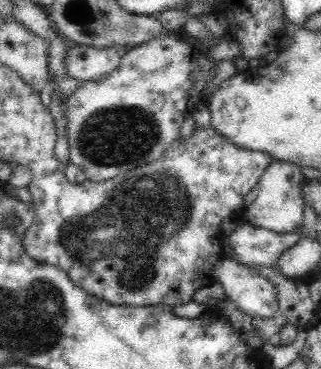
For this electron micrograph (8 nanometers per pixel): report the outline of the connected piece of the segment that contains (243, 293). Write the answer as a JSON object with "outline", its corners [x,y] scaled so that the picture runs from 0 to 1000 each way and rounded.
{"outline":[[[695,694],[664,715],[664,740],[754,856],[844,864],[872,840],[857,772],[798,732]]]}

